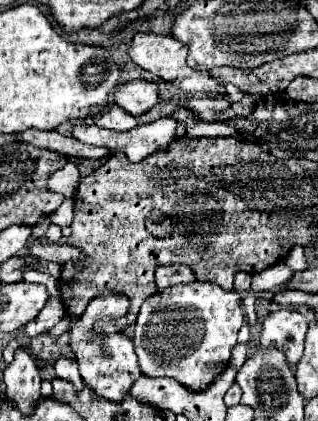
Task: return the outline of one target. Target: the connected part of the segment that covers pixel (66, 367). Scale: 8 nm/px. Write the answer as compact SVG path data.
M58 360L58 364L54 364L54 370L56 370L58 378L68 380L74 386L74 390L80 390L78 382L82 382L82 378L80 378L76 362L72 362L72 360Z

